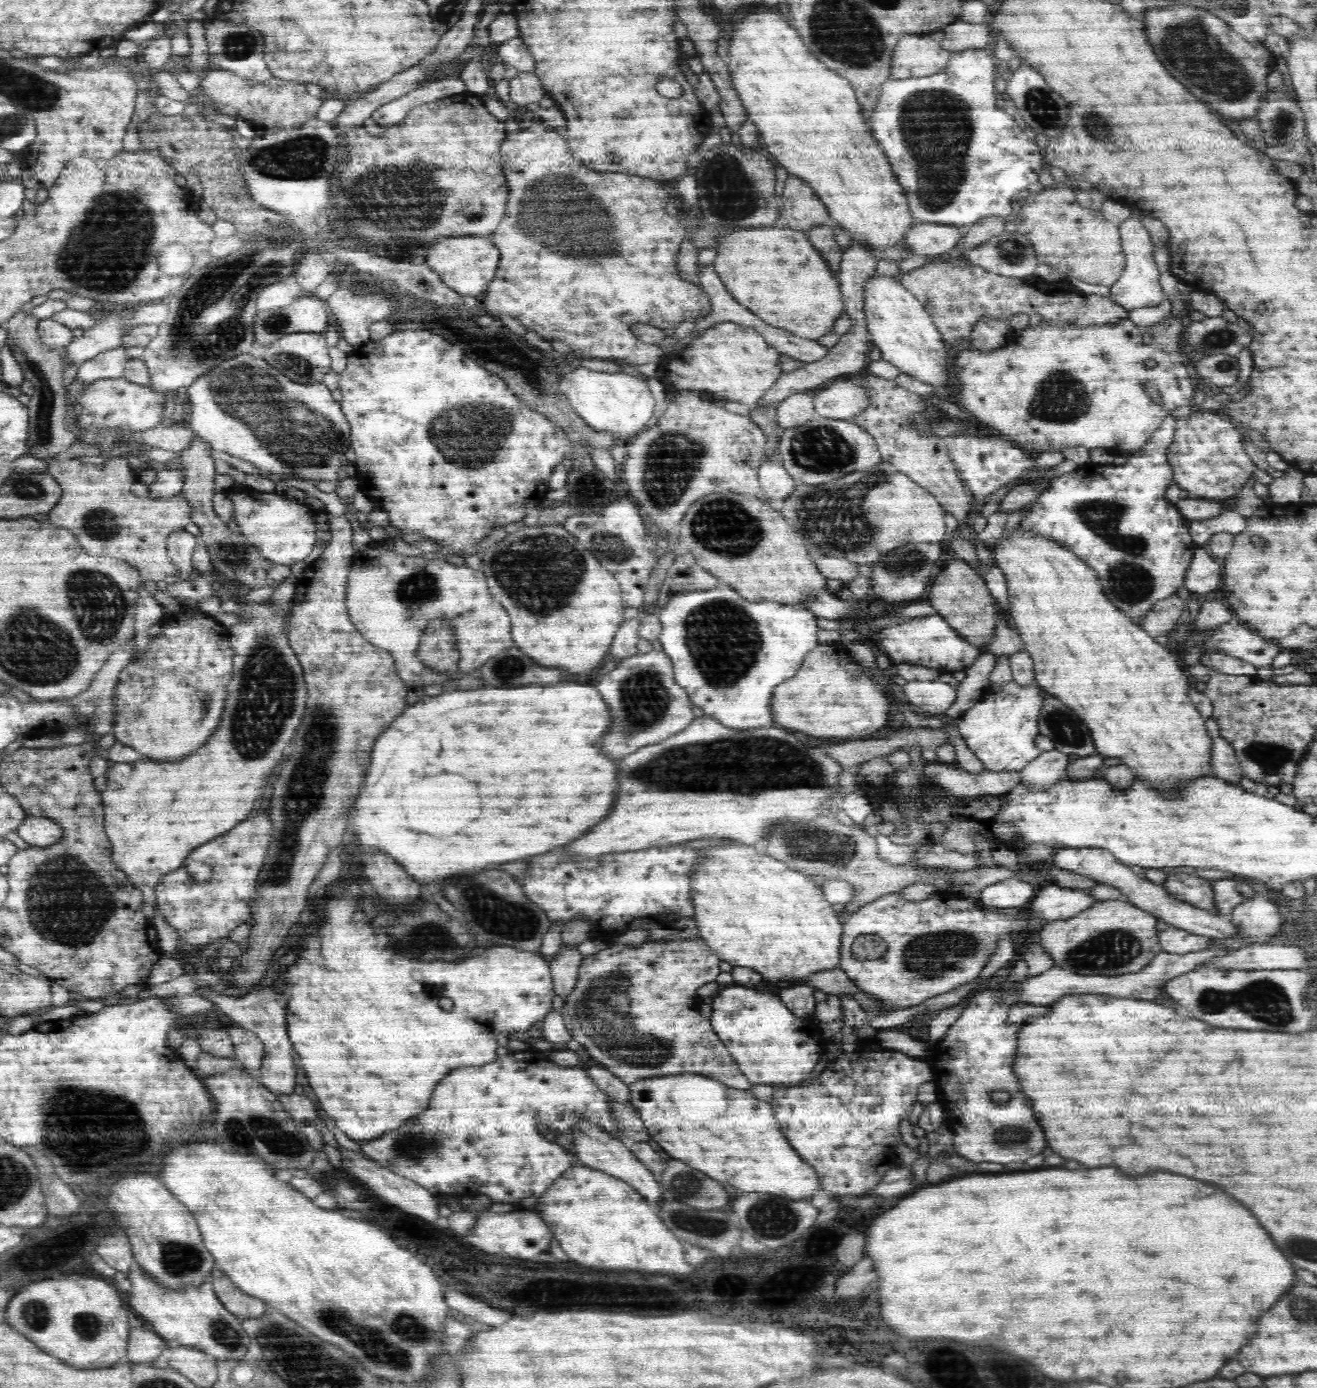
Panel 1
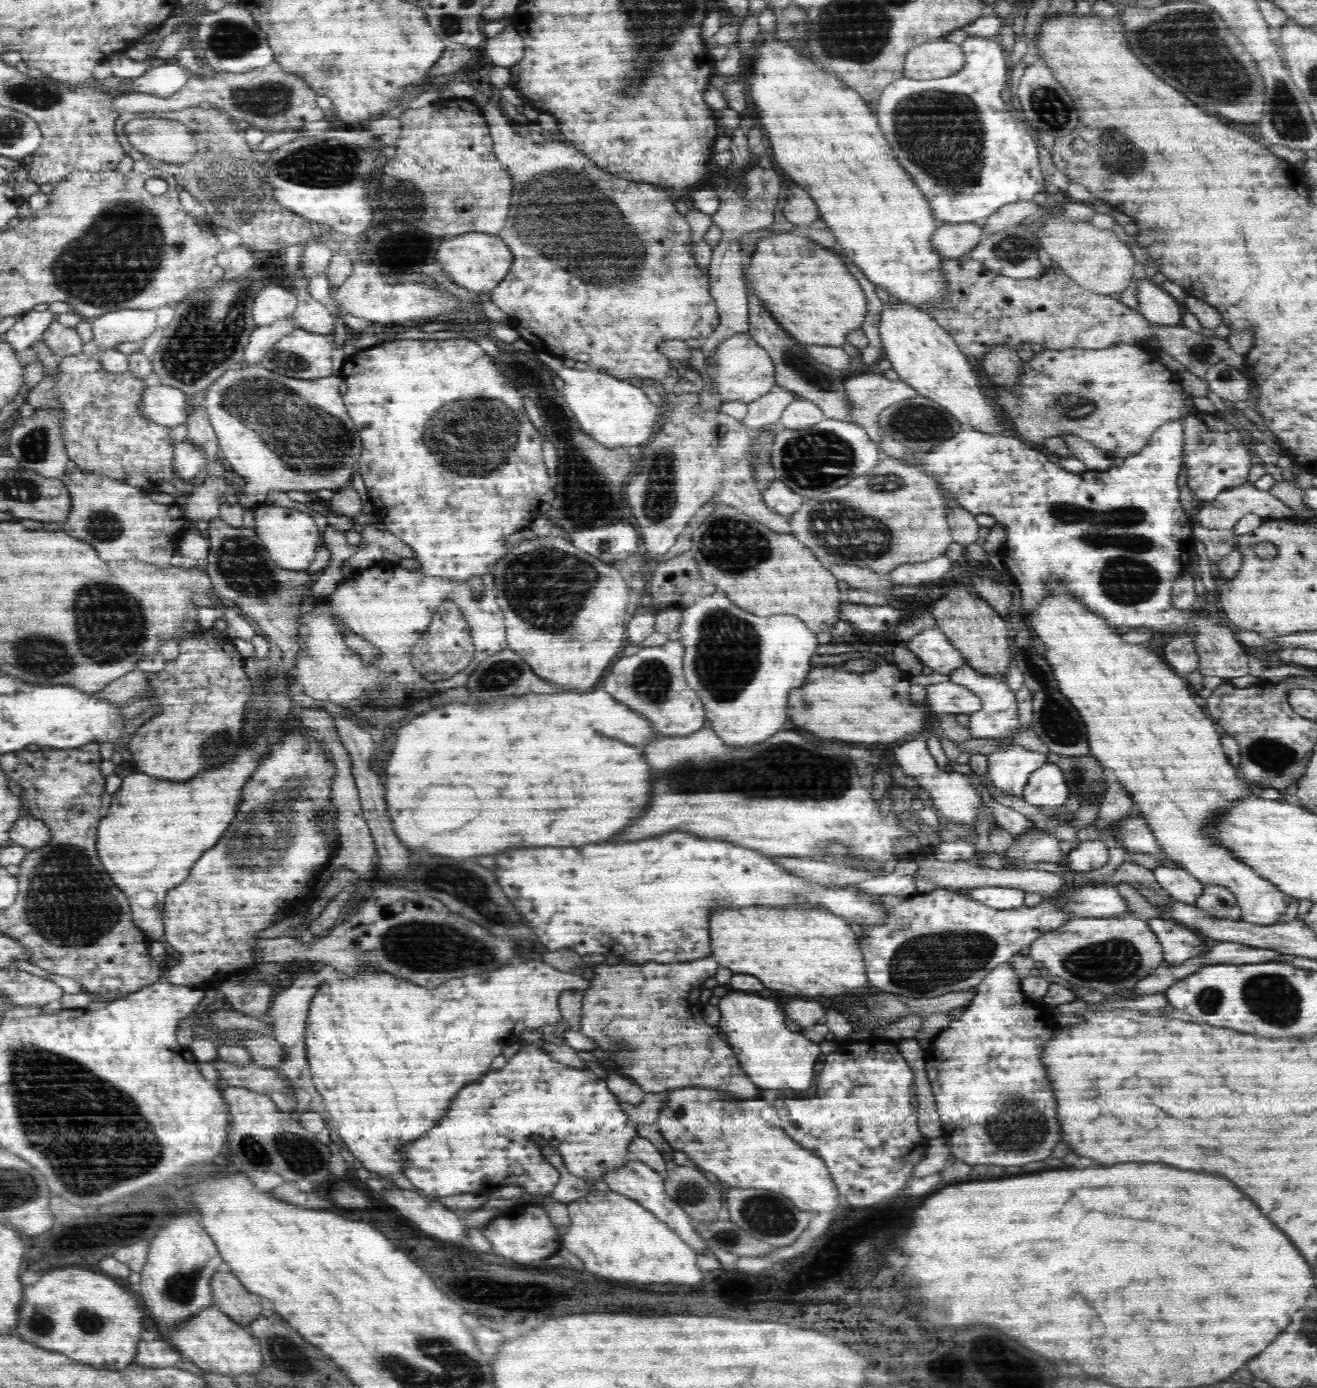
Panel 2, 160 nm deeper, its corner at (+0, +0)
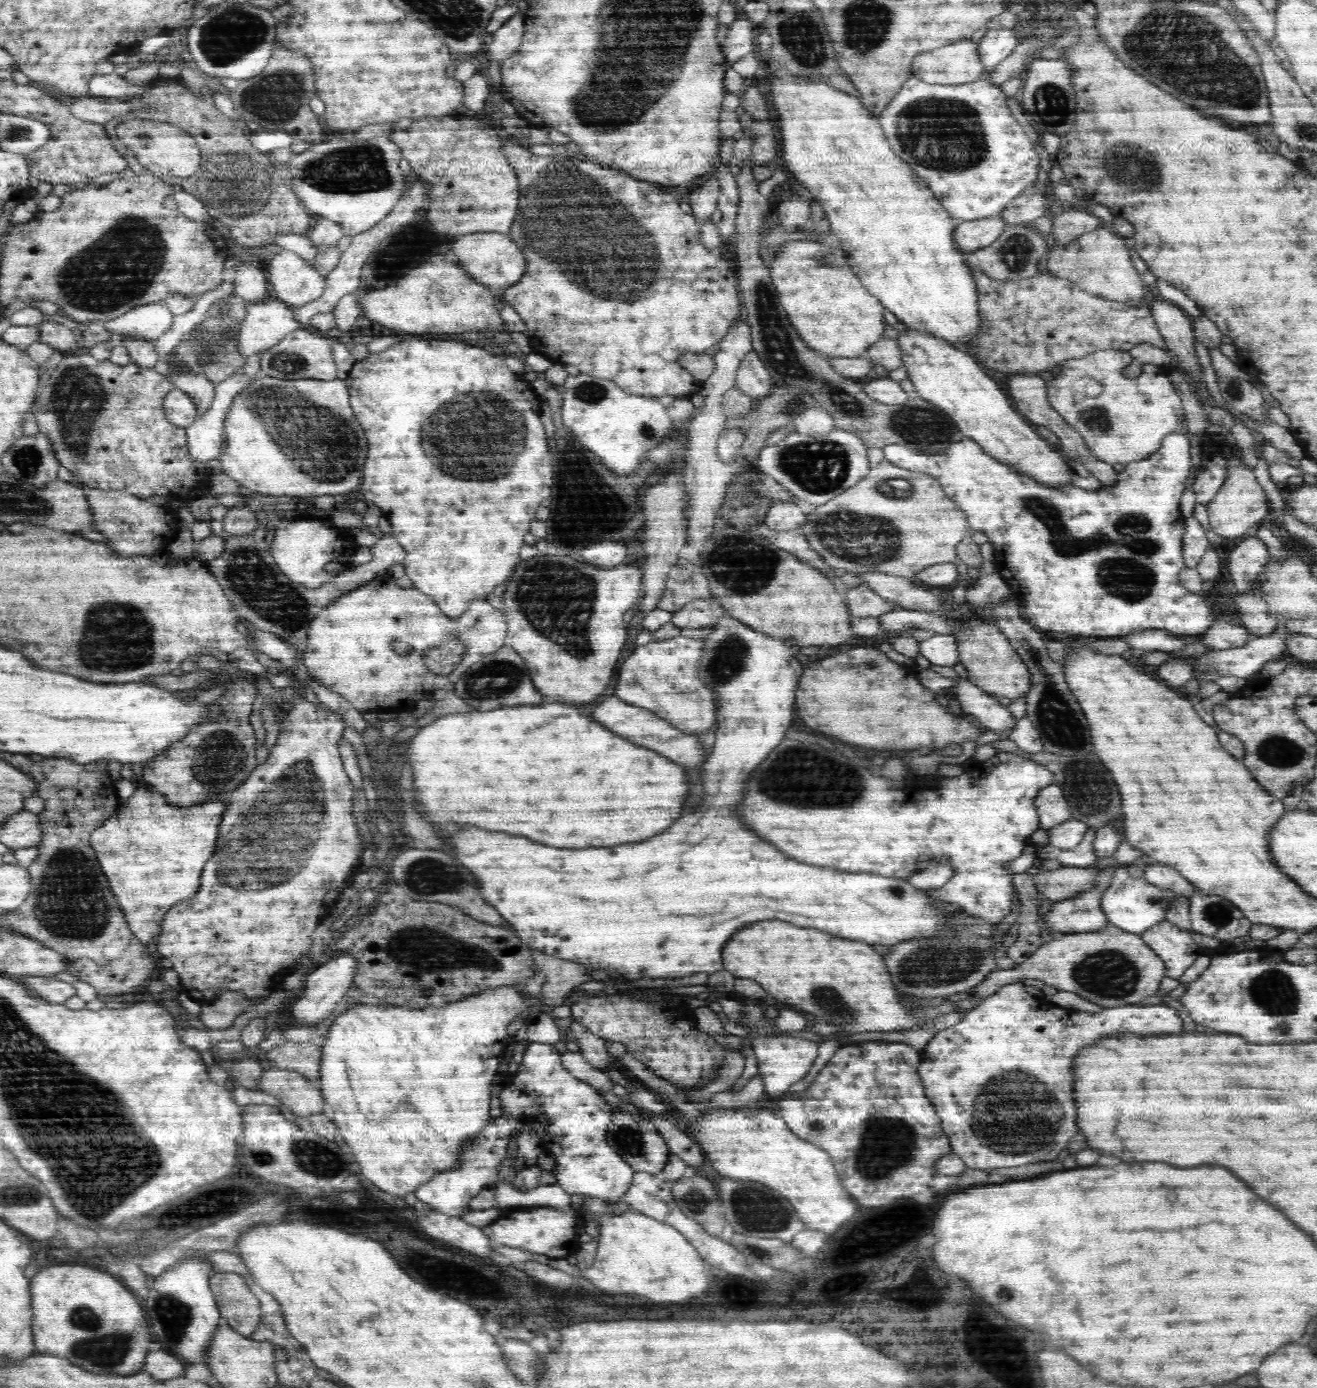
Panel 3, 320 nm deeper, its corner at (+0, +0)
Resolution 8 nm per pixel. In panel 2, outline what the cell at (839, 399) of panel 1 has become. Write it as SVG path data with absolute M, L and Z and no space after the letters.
M863 373L856 377L846 378L848 382L844 382L844 391L848 393L848 403L850 403L850 415L854 423L862 426L869 437L878 444L880 458L885 458L886 454L883 454L882 447L880 445L880 438L882 433L878 425L878 415L888 406L896 404L896 402L902 402L908 398L914 398L919 392L912 388L909 384L900 380L890 380L884 377L883 374L867 374Z

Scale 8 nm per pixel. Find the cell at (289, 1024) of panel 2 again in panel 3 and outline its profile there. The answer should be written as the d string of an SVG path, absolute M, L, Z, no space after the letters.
M342 956L325 962L313 969L313 972L306 974L307 978L304 980L303 995L294 1001L291 1005L290 1014L287 1013L288 1018L293 1018L297 1022L306 1022L308 1025L316 1025L326 1021L326 1018L334 1012L336 1004L342 1000L342 996L352 986L354 982L354 970L356 961L354 957Z

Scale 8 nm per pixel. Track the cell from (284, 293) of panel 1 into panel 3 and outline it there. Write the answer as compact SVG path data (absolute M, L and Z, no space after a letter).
M276 297L249 304L246 319L238 332L241 356L252 357L277 345L286 334L302 328L294 319L294 310Z

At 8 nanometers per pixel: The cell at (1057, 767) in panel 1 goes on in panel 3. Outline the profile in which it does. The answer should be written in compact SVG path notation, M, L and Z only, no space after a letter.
M1053 783L1044 788L1035 799L1036 810L1039 814L1039 828L1047 831L1072 819L1070 806L1062 793L1062 788Z

